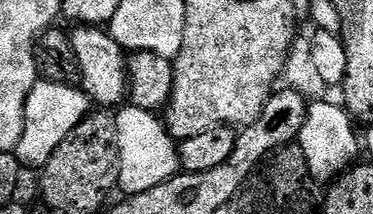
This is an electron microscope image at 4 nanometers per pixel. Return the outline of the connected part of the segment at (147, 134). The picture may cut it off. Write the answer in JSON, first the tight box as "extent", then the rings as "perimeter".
{"extent":[115,106,181,196],"perimeter":[[[124,106],[115,113],[115,117],[120,155],[118,188],[122,190],[121,193],[133,196],[142,190],[150,190],[181,171],[177,141],[173,140],[159,115],[141,108]]]}

